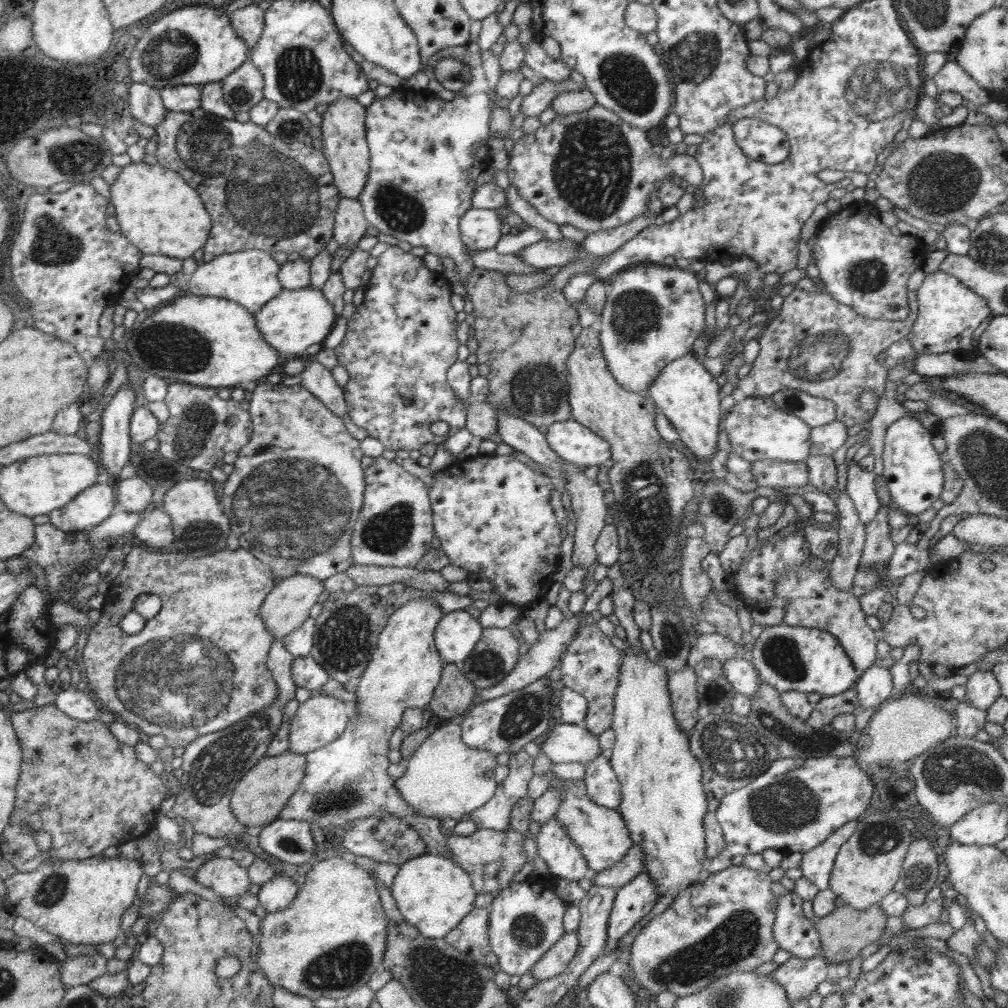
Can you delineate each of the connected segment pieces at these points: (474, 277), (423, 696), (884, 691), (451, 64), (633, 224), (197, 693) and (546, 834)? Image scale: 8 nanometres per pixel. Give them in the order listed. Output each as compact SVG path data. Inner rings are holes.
M576 266L556 269L550 282L528 293L515 293L506 284L504 274L496 270L475 268L464 283L468 298L474 307L474 333L479 344L475 351L477 360L479 363L489 364L490 367L488 375L485 376L489 386L487 402L493 408L505 408L510 414L536 428L550 427L552 424L571 419L566 361L583 326L579 323L576 308L566 300L563 288L572 276L574 277L576 270Z
M416 598L398 608L390 616L387 626L379 635L378 648L372 654L370 664L364 669L351 688L359 705L357 712L350 718L345 731L336 739L325 744L323 748L307 753L306 771L298 790L289 798L285 807L280 811L276 819L282 821L306 821L310 824L319 824L326 831L336 831L342 827L355 824L358 819L373 817L376 814L388 813L399 816L410 828L421 835L427 844L427 852L430 854L444 855L451 858L451 852L447 849L446 836L440 831L440 819L422 816L418 814L401 796L393 785L393 780L388 774L390 761L388 761L389 740L396 727L401 723L402 715L407 708L424 708L432 701L435 689L441 680L441 670L446 664L434 641L434 632L438 622L446 616L444 611L428 599Z
M872 665L859 676L853 689L858 696L856 713L865 709L876 709L882 702L888 701L893 693L893 678L888 668Z
M446 57L439 60L433 68L434 78L448 90L453 91L457 95L463 89L470 86L473 80L472 68L467 60L458 60L457 58Z
M650 211L646 215L642 215L642 217L638 217L637 220L630 221L629 224L588 233L584 241L581 242L581 246L589 254L598 256L612 254L622 244L627 243L633 236L636 236L640 229L645 229L648 225L652 224L660 215Z
M134 548L132 552L125 556L123 569L109 582L109 589L105 593L105 601L100 610L100 621L91 628L84 654L82 654L82 664L84 664L82 672L89 691L94 695L102 709L113 713L122 723L134 726L144 737L156 734L165 736L168 750L178 747L185 748L188 746L187 744L190 744L199 736L228 728L231 724L241 722L245 716L266 708L276 702L279 691L278 685L272 677L272 672L266 667L268 654L275 639L268 633L268 629L266 629L266 625L260 617L260 607L275 583L276 580L270 567L259 558L254 558L246 550L234 550L234 552L232 550L222 550L222 552L216 552L214 556L192 558L192 556L186 556L186 553L183 552L158 554L158 552L148 552L148 550L142 550L142 548ZM144 592L158 594L160 600L162 600L162 610L160 610L160 614L156 614L152 620L146 622L146 626L142 628L139 634L126 634L120 628L120 622L132 610L134 598L138 594L144 594Z
M555 816L541 825L535 840L537 856L548 865L549 876L579 881L592 874L580 849L567 835L565 826Z

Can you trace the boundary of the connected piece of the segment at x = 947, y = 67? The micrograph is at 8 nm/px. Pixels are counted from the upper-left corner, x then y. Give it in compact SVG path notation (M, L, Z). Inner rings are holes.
M950 59L933 76L940 91L957 92L974 104L988 104L994 94L982 88L955 60Z

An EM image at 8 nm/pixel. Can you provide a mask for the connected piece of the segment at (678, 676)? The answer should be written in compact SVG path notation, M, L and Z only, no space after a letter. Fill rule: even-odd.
M688 664L682 671L668 675L668 693L672 697L673 715L677 725L686 733L701 719L696 711L699 707L697 682L698 676Z

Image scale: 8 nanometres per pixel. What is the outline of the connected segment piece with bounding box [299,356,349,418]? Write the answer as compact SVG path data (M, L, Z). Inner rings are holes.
M302 356L302 359L307 362L307 366L299 374L302 377L302 386L317 396L335 416L344 418L349 408L343 387L335 381L331 371L318 363L314 357Z

